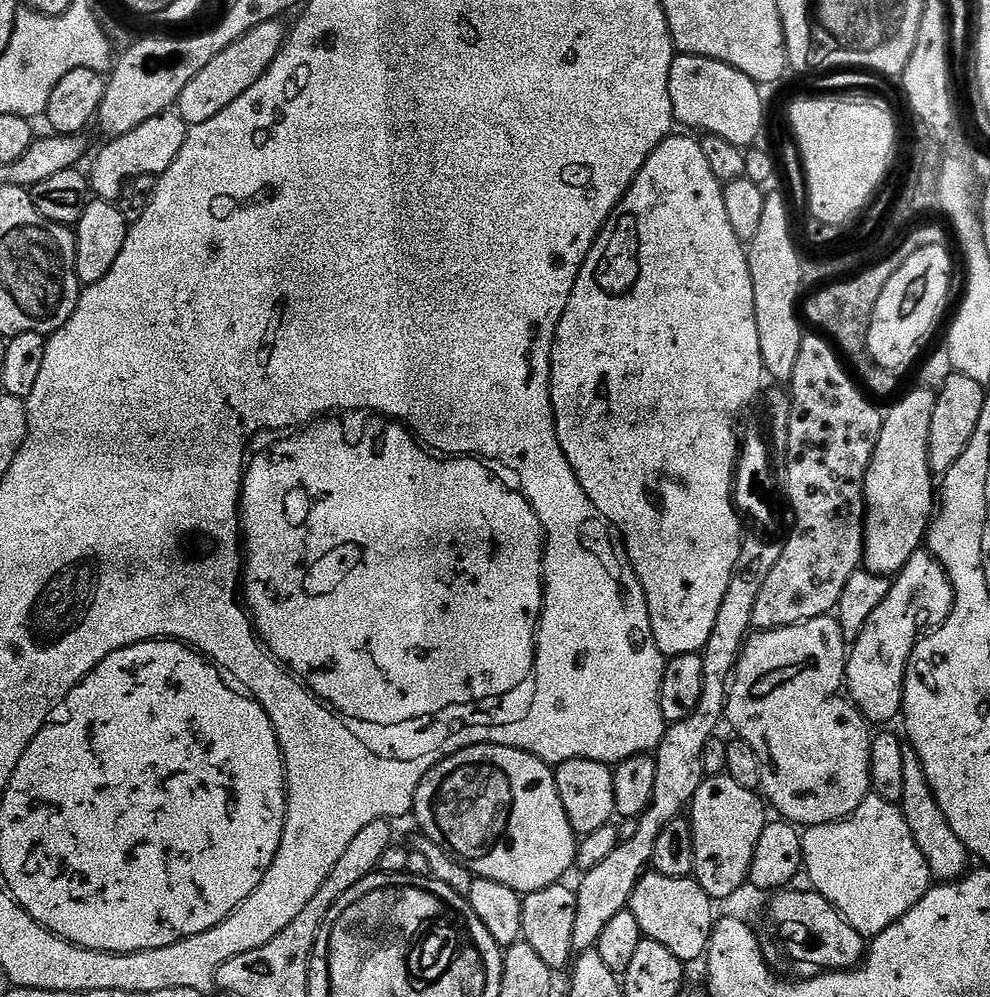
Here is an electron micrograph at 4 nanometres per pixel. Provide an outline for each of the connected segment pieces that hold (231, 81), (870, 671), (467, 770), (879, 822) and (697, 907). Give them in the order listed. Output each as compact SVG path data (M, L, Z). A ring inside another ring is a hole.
M280 20L262 22L262 26L254 26L250 34L242 34L238 42L226 46L226 50L222 50L218 58L210 58L208 65L203 70L198 70L198 74L194 74L194 78L186 82L186 90L182 90L178 101L181 118L189 126L210 122L210 118L214 118L214 114L222 114L222 110L226 110L226 106L230 106L234 98L242 98L242 94L246 94L246 90L250 90L250 86L254 86L254 82L258 82L262 74L266 74L283 48L286 28L282 25Z
M921 550L896 573L890 594L870 614L862 634L848 654L846 692L869 725L884 724L901 715L904 707L904 675L921 634L941 628L952 613L954 590L946 570L931 551ZM920 632L920 633L919 633Z
M475 744L462 748L436 764L422 778L416 791L414 817L423 835L471 870L473 877L490 878L527 894L561 883L576 862L578 837L558 798L556 773L543 760L510 746Z
M869 794L845 820L835 820L832 824L813 824L802 832L804 845L803 871L808 872L808 880L813 889L821 892L866 938L875 938L882 934L894 922L898 922L911 908L934 887L934 877L926 858L922 858L922 850L918 850L918 842L914 842L914 834L910 834L910 826L906 826L906 818L902 814L899 803L892 803L875 794Z
M649 870L641 876L638 886L634 886L634 894L630 898L627 911L638 918L638 926L643 939L658 942L658 946L666 946L674 958L691 962L705 955L712 937L712 916L714 901L702 890L695 880L682 878L666 878L666 874Z

